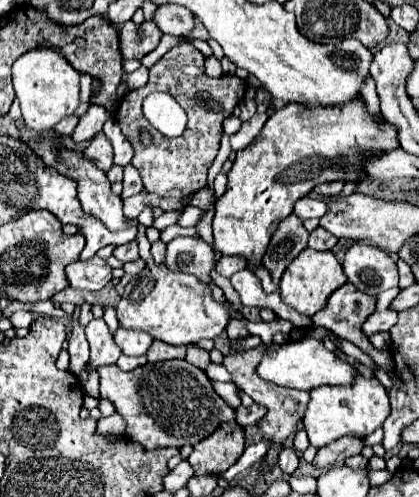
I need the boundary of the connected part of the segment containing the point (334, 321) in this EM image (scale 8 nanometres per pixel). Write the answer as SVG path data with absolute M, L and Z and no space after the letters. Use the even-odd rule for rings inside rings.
M344 283L340 289L336 289L336 291L330 295L328 305L326 305L320 313L316 313L316 315L312 317L312 321L314 321L314 325L320 325L320 327L330 329L330 331L332 331L334 335L338 335L338 337L352 341L356 347L360 347L364 353L368 353L374 363L386 367L386 369L390 371L394 383L400 383L400 381L398 381L398 375L394 375L396 371L394 371L394 363L392 363L390 353L388 353L388 351L376 351L376 349L370 345L370 341L368 341L368 337L364 335L364 331L362 331L362 323L366 321L368 315L374 313L374 307L376 307L376 297L364 295L364 293L358 291L352 283Z

